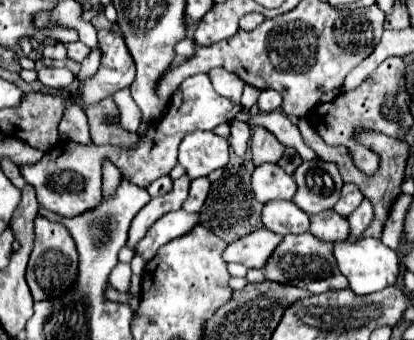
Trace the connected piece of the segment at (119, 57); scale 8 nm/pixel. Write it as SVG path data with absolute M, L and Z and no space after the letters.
M99 30L99 44L103 50L101 66L93 78L83 78L79 86L79 96L85 108L131 86L135 78L133 58L119 32Z

